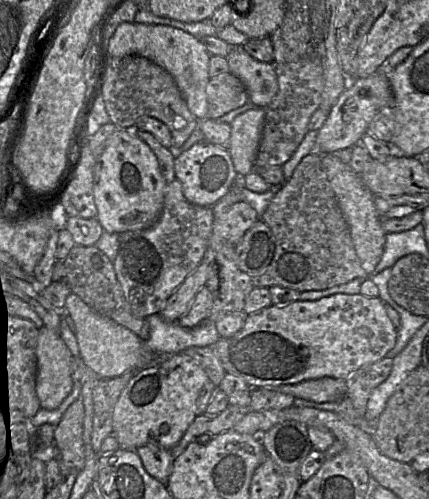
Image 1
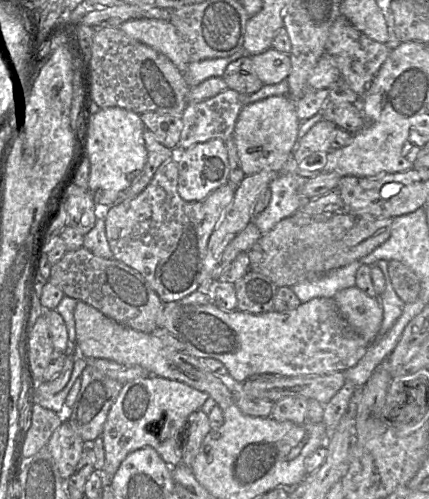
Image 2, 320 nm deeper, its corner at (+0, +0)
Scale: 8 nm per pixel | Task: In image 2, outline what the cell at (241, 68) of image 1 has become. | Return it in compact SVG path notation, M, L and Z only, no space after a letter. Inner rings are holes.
M273 48L249 56L251 56L253 69L263 85L277 84L285 80L290 72L289 55Z

